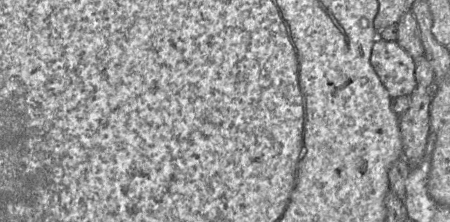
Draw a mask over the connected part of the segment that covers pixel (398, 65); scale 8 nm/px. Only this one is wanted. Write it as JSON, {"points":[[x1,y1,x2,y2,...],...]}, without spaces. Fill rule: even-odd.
{"points":[[378,38,370,62,391,98,411,96,416,90,415,59,397,42]]}

